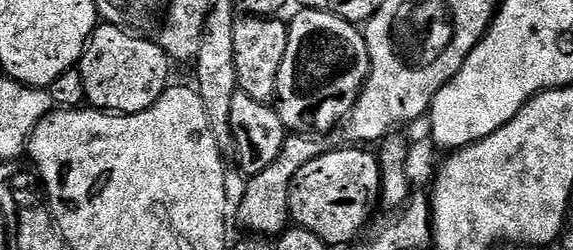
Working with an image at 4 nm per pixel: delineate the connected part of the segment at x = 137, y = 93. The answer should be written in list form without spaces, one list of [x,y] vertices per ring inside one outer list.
[[[116,23],[97,24],[78,62],[87,100],[97,109],[122,114],[140,113],[164,94],[170,85],[168,65],[168,54],[155,41]]]

